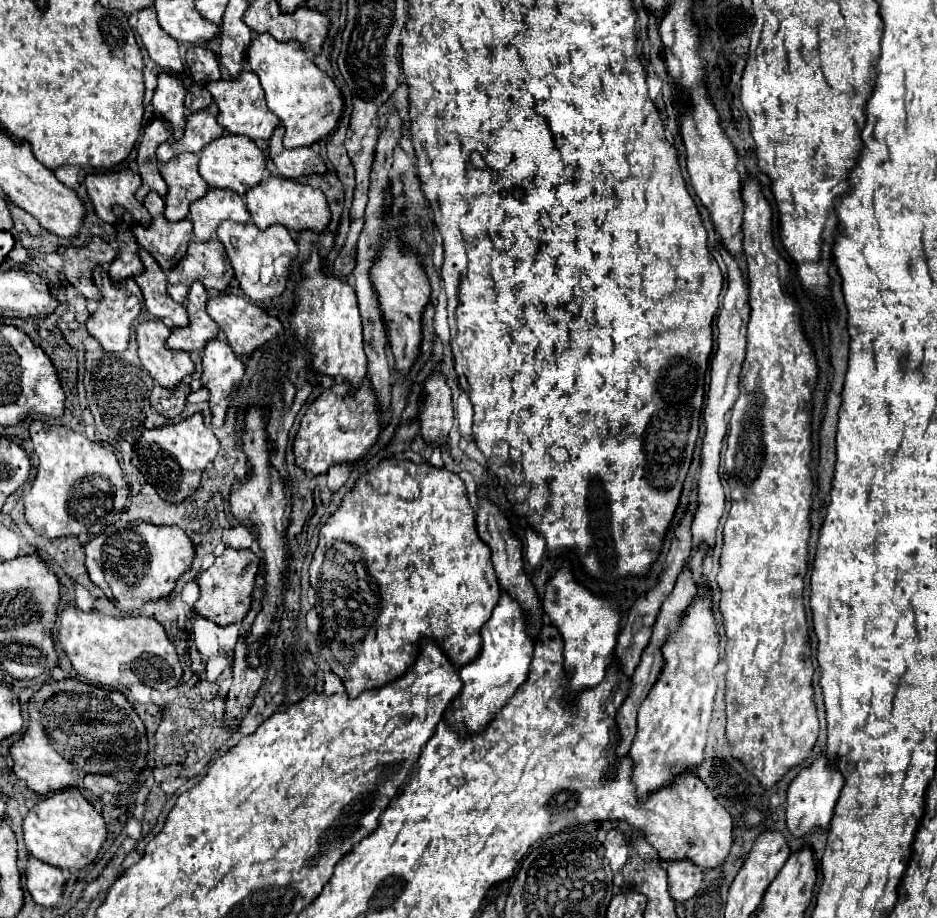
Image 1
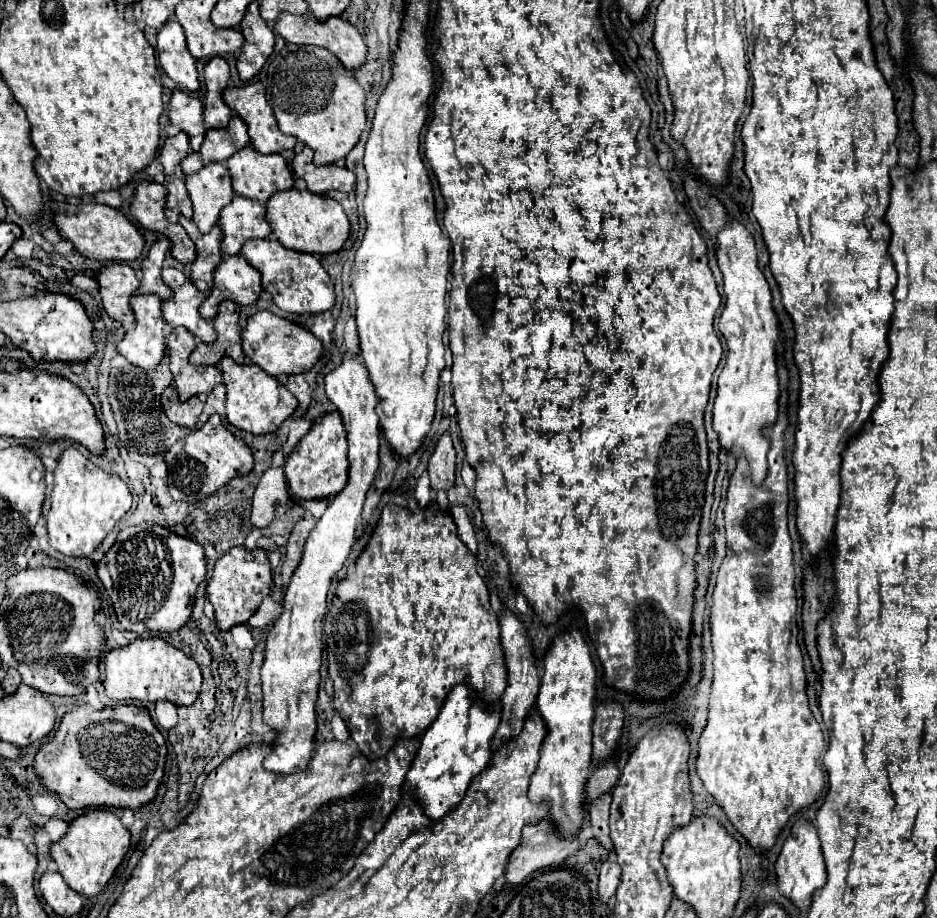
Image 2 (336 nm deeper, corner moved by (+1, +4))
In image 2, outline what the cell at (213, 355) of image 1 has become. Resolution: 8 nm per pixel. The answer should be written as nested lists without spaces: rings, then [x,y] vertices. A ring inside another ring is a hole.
[[[225,356],[219,362],[219,368],[223,374],[223,384],[227,388],[227,402],[225,402],[227,420],[235,428],[251,432],[251,434],[275,432],[279,428],[279,424],[295,412],[297,398],[283,384],[279,384],[273,376],[263,372],[259,366],[237,364],[235,360]]]

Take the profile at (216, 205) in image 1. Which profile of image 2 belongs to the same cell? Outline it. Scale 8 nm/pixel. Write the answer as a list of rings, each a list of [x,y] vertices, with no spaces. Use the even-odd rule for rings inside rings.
[[[235,196],[219,216],[219,228],[223,232],[221,252],[239,254],[243,240],[267,238],[271,228],[265,220],[265,206],[257,200]]]

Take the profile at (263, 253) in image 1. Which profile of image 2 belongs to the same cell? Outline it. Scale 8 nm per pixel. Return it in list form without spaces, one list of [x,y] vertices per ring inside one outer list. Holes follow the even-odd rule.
[[[275,238],[265,240],[247,240],[241,248],[241,254],[247,258],[247,262],[259,270],[261,274],[261,286],[273,296],[273,302],[283,312],[297,312],[297,314],[319,314],[323,310],[329,310],[335,302],[333,282],[329,274],[323,270],[321,262],[307,252],[289,250]]]

